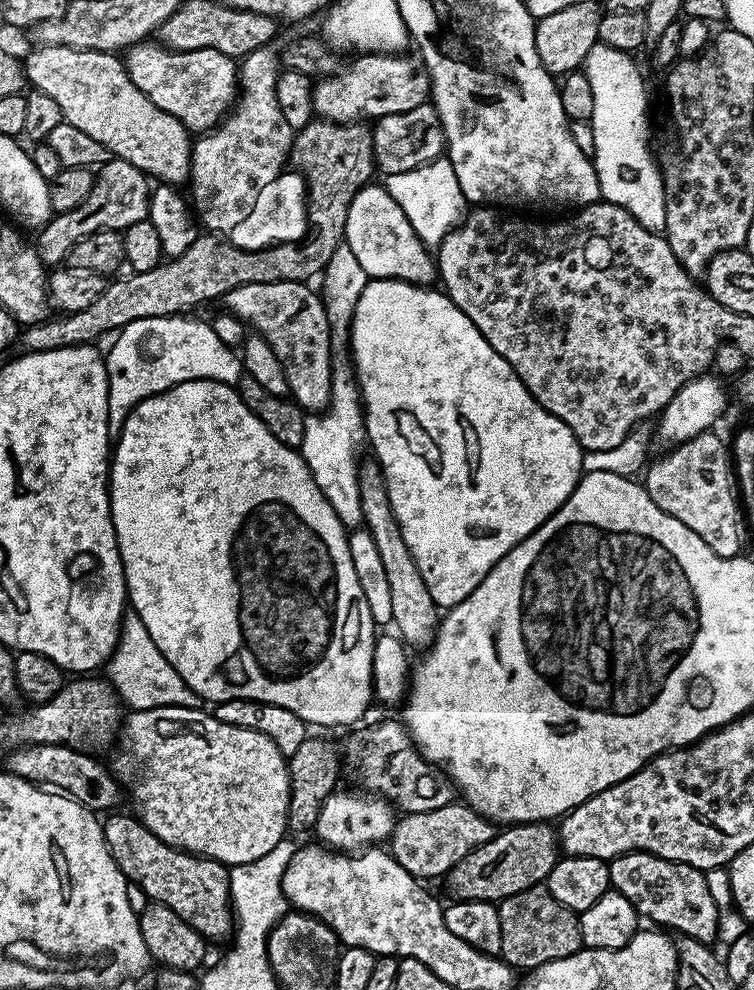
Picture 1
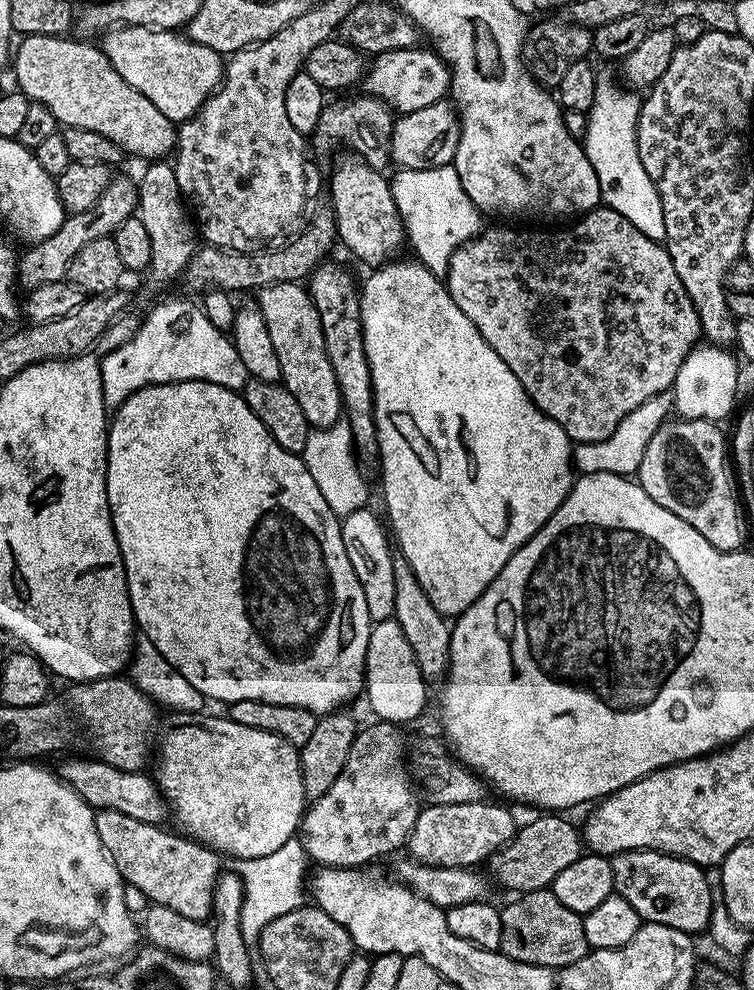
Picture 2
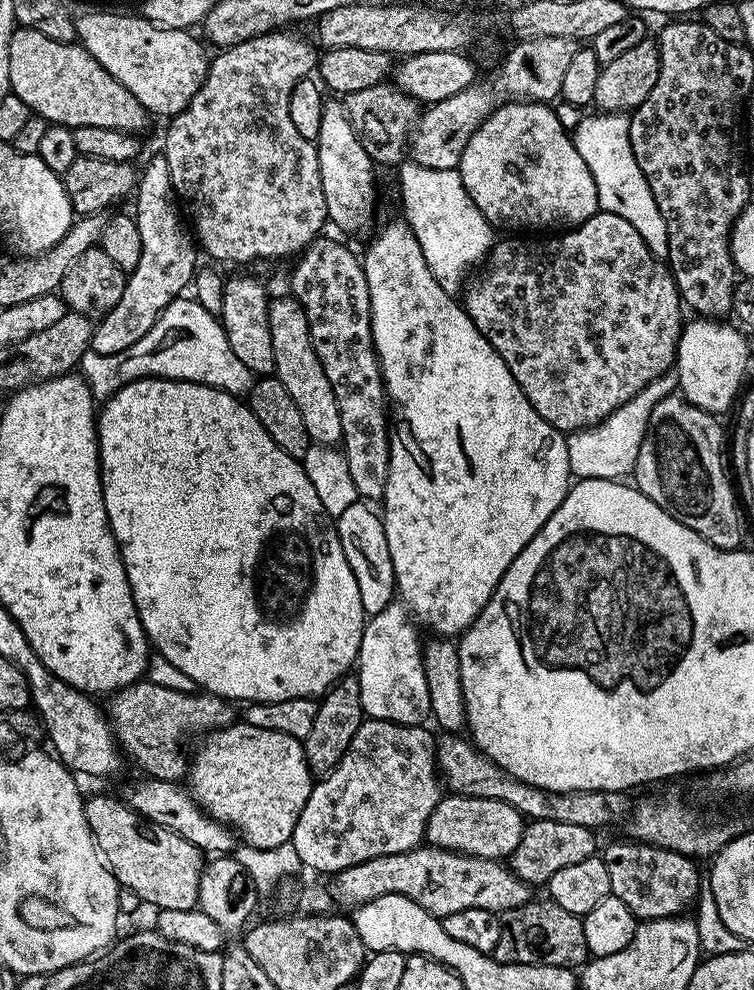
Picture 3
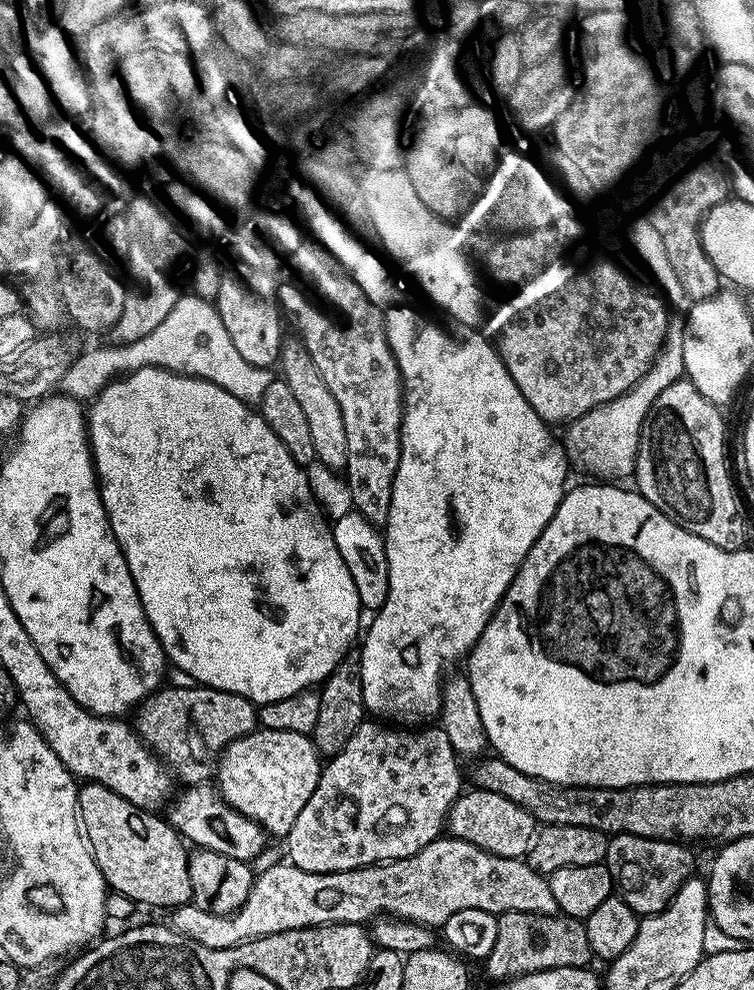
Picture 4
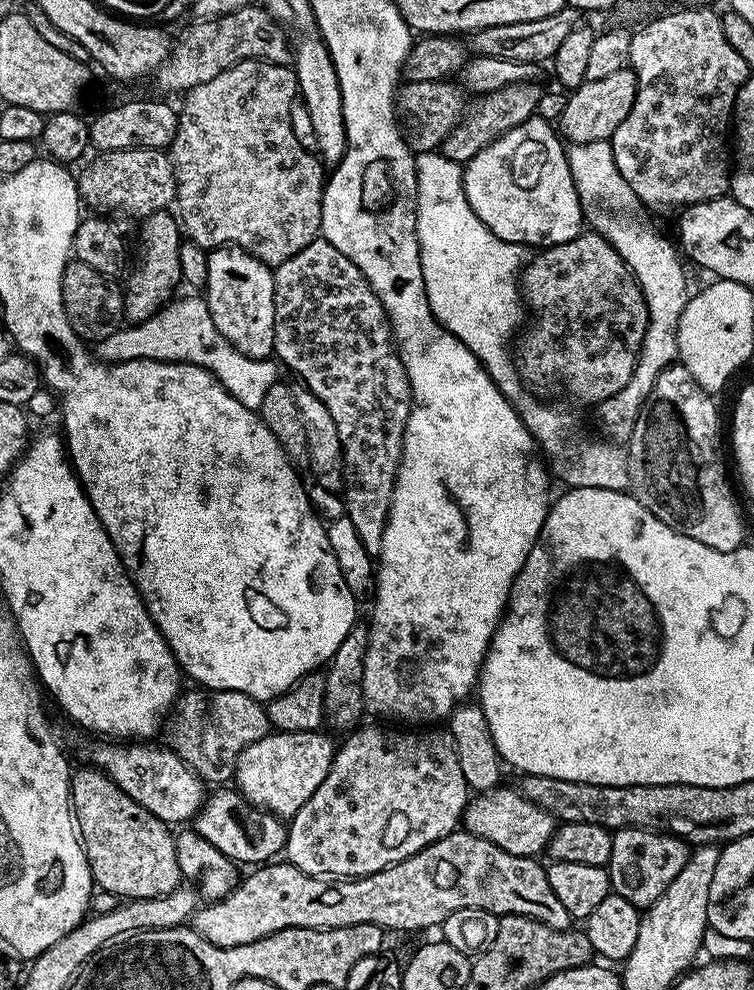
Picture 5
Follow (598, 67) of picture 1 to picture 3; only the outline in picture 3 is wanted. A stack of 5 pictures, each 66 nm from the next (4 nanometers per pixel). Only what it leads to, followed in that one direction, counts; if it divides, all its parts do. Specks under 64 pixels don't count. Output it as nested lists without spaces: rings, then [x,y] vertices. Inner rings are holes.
[[[586,114],[572,137],[575,149],[578,154],[582,154],[582,162],[586,162],[594,178],[601,209],[618,214],[618,218],[626,218],[626,222],[630,222],[630,226],[634,226],[634,230],[642,234],[646,246],[655,256],[667,257],[666,218],[662,218],[662,210],[658,210],[658,202],[654,202],[654,194],[642,170],[638,170],[638,162],[634,158],[634,150],[628,137],[629,117],[624,114],[595,115]]]

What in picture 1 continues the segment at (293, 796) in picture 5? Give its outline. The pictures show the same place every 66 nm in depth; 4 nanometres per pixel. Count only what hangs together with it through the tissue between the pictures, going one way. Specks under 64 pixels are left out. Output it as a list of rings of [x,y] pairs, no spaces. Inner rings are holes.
[[[162,706],[127,713],[118,736],[120,749],[110,767],[123,791],[132,799],[135,815],[170,846],[206,856],[219,864],[231,866],[254,862],[262,854],[274,850],[289,831],[290,774],[288,757],[274,746],[266,734],[230,726],[203,707]]]

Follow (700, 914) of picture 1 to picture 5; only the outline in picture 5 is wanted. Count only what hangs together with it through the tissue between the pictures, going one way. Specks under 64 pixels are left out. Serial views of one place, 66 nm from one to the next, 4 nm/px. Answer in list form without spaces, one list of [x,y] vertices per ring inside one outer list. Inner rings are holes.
[[[648,828],[615,829],[606,865],[612,892],[626,898],[626,902],[636,908],[648,908],[658,898],[662,898],[666,886],[674,882],[689,855],[689,845],[678,836],[669,836],[667,832],[651,832]]]

